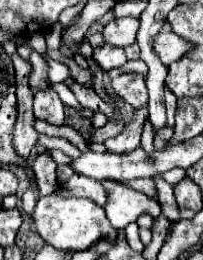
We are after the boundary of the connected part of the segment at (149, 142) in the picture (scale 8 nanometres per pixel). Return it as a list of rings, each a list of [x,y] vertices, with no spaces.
[[[146,120],[144,128],[141,134],[140,146],[144,151],[149,151],[150,153],[156,151],[154,147],[154,131],[152,129],[152,124],[149,120]]]

